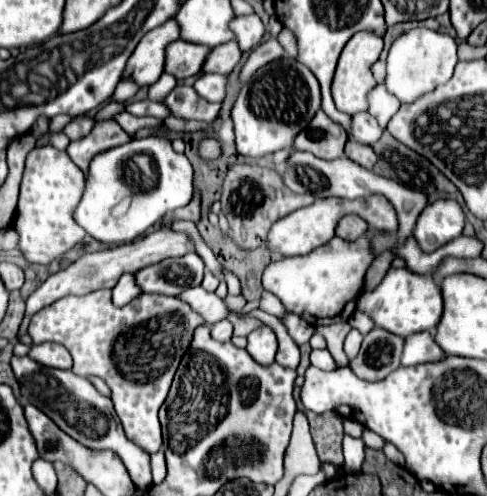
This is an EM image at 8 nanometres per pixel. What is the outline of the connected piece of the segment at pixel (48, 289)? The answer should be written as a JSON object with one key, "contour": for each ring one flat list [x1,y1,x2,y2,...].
{"contour":[[155,231,143,239,135,239,131,243,123,243,123,245,115,245,97,253,85,253,81,255,77,261,73,261,69,267,57,271,55,275,51,275,29,299,26,300,26,309,24,319,18,331,18,336,27,333,29,321,33,313,37,313,39,309,43,309,45,305,51,305,53,301,57,301,59,297,65,295,85,295,89,291,95,289,111,289,115,287,115,283,119,281,119,277,123,273,137,273,137,269,143,269,147,265,153,265,157,261,163,261,167,257,179,257,183,253,193,251,189,245,189,237,185,233,175,233,175,231]]}

